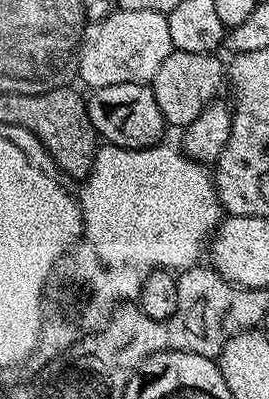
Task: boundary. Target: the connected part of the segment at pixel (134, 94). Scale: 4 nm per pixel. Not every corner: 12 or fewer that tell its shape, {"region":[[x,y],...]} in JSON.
{"region":[[108,84],[86,98],[103,143],[146,152],[163,141],[149,85]]}

